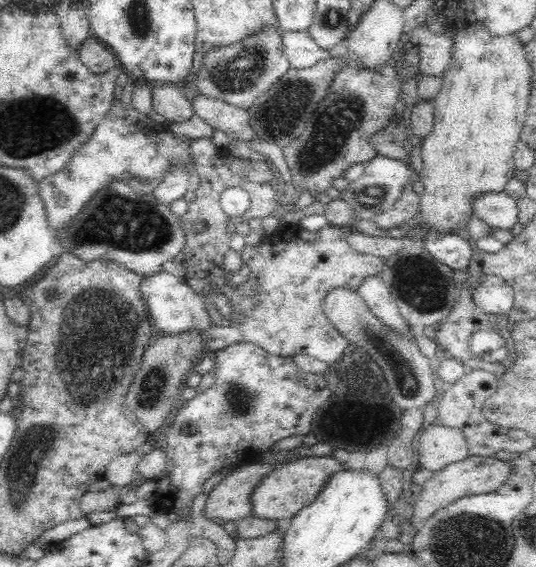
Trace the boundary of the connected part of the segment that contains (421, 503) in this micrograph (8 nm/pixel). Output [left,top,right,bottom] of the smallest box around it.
[408,455,512,528]

